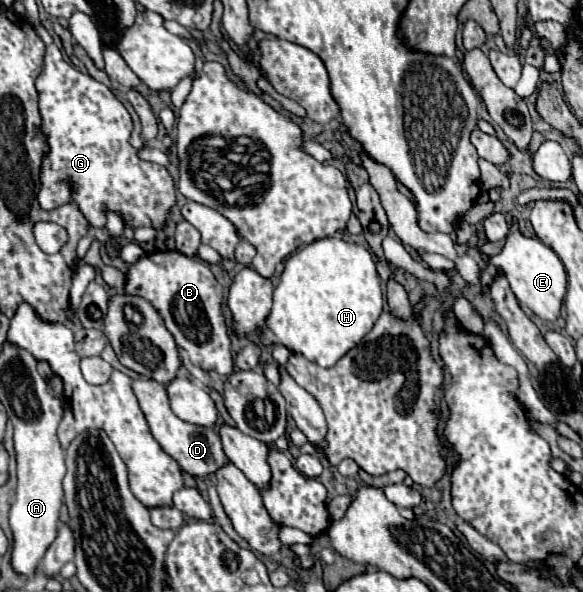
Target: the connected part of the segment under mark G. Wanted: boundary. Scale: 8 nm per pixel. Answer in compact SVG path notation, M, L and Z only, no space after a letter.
M48 45L44 69L36 79L42 125L48 153L42 159L38 203L50 211L64 203L76 203L92 227L106 227L106 213L118 213L132 229L152 227L160 231L176 203L174 181L166 167L138 157L130 145L132 119L114 93L64 61L56 45Z

